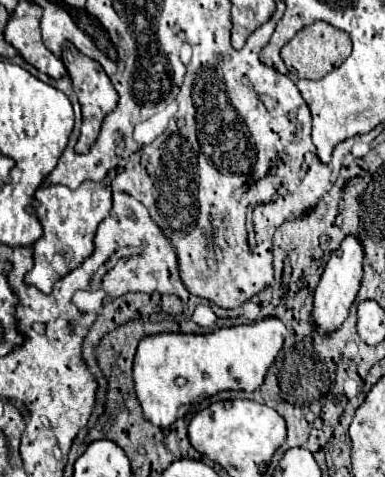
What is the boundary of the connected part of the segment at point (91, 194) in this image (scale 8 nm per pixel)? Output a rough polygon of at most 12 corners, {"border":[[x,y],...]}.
{"border":[[109,180],[35,192],[43,236],[27,286],[53,284],[93,252]]}

